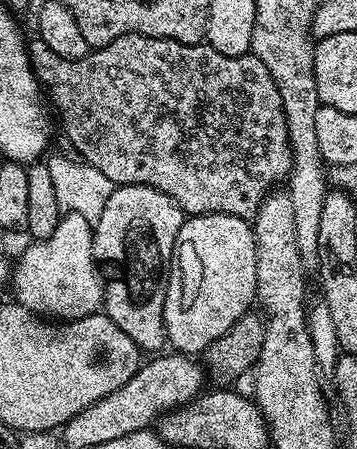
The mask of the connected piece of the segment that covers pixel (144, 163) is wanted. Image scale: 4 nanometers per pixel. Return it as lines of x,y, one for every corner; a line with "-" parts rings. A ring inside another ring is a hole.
125,32
122,36
118,36
113,42
109,42
105,46
100,48
92,48
86,52
81,58
76,60
66,60
61,58
61,54
53,54
53,50
49,50
49,46
45,46
45,42
38,38
31,38
27,40
27,53
29,54
29,62
33,66
33,74
39,77
40,85
45,89
46,95
49,97
50,103
53,105
54,111
57,113
57,120
63,123
63,132
67,135
67,140
76,148
78,159
83,163
93,166
97,170
101,170
101,174
105,174
105,178
108,182
115,186
122,186
124,184
140,184
141,186
149,186
153,190
157,190
161,194
165,194
170,200
177,205
180,210
187,216
204,216
210,212
216,212
217,214
229,214
230,216
236,216
242,220
248,222
254,221
257,210
261,206
261,202
265,197
273,191
276,186
288,179
291,174
291,143
289,142
289,130
287,129
287,123
285,122
285,110
283,109
283,103
281,102
281,94
277,90
277,82
273,78
273,74
269,74
269,70
265,70
265,62
261,62
253,54
245,56
226,56
221,54
217,50
213,50
211,45
206,42
200,42
197,44
182,44
180,40
172,40
165,36
142,36
136,32

